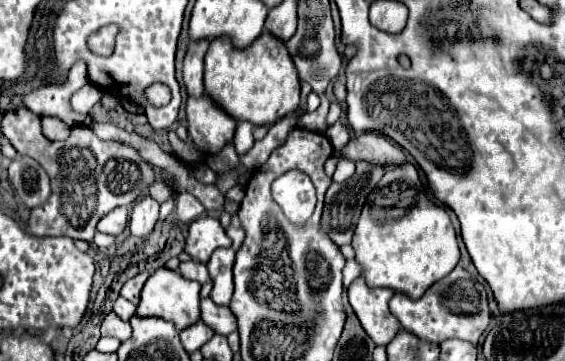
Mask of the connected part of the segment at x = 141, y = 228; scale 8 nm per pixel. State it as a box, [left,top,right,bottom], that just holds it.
[129,195,159,237]

